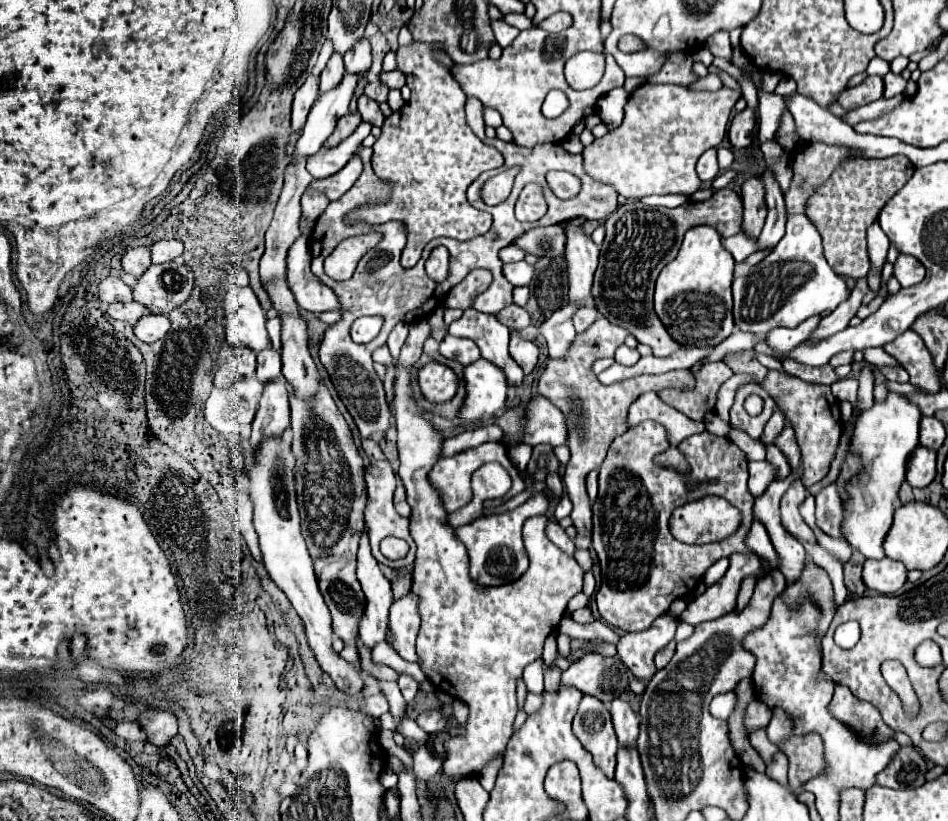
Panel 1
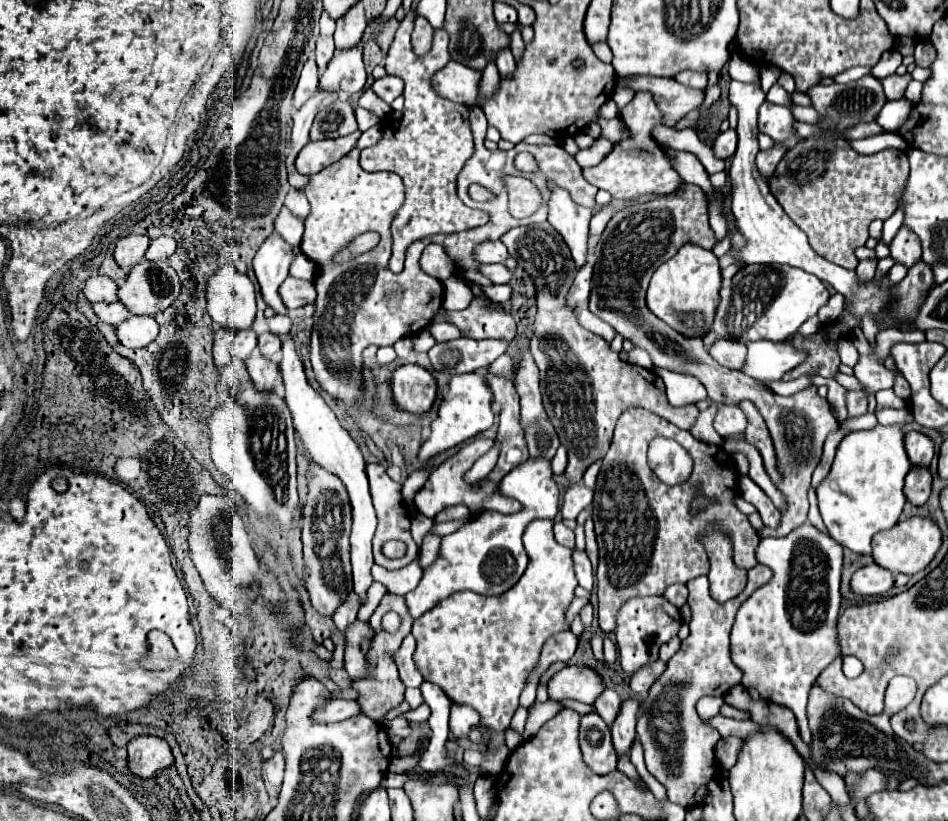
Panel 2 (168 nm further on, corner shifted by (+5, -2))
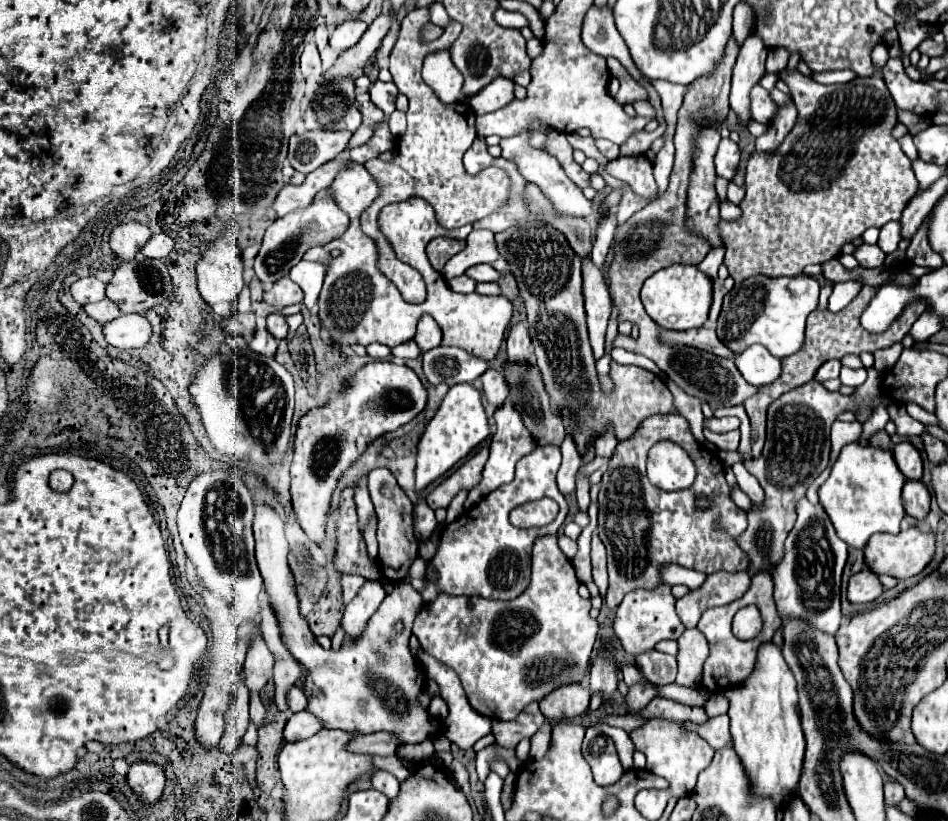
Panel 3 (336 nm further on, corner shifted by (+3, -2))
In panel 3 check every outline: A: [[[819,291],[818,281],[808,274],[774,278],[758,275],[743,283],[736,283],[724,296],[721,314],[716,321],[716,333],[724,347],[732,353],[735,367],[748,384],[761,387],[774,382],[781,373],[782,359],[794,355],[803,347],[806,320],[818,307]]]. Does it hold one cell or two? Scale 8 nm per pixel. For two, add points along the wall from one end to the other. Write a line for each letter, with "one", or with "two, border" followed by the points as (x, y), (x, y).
A: two, border (733, 356), (744, 351), (752, 344), (759, 343), (781, 359)

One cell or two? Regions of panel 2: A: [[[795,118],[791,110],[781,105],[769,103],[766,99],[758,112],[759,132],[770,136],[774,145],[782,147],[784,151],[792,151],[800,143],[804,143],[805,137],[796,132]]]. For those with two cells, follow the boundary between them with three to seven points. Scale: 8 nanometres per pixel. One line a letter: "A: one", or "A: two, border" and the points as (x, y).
A: one

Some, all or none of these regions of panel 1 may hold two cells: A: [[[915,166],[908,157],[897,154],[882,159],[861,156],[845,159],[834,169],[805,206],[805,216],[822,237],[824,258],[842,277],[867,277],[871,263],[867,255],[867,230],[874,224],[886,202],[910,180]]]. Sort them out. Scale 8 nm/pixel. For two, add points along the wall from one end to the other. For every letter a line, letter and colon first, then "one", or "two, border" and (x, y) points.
A: one

